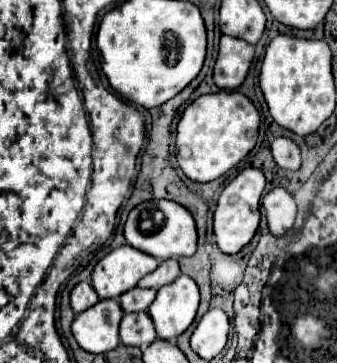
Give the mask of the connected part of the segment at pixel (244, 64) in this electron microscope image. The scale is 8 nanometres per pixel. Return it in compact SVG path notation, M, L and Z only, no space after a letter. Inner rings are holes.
M220 37L218 59L214 65L214 83L220 89L236 89L246 79L246 73L254 59L254 45L240 41L238 37Z

